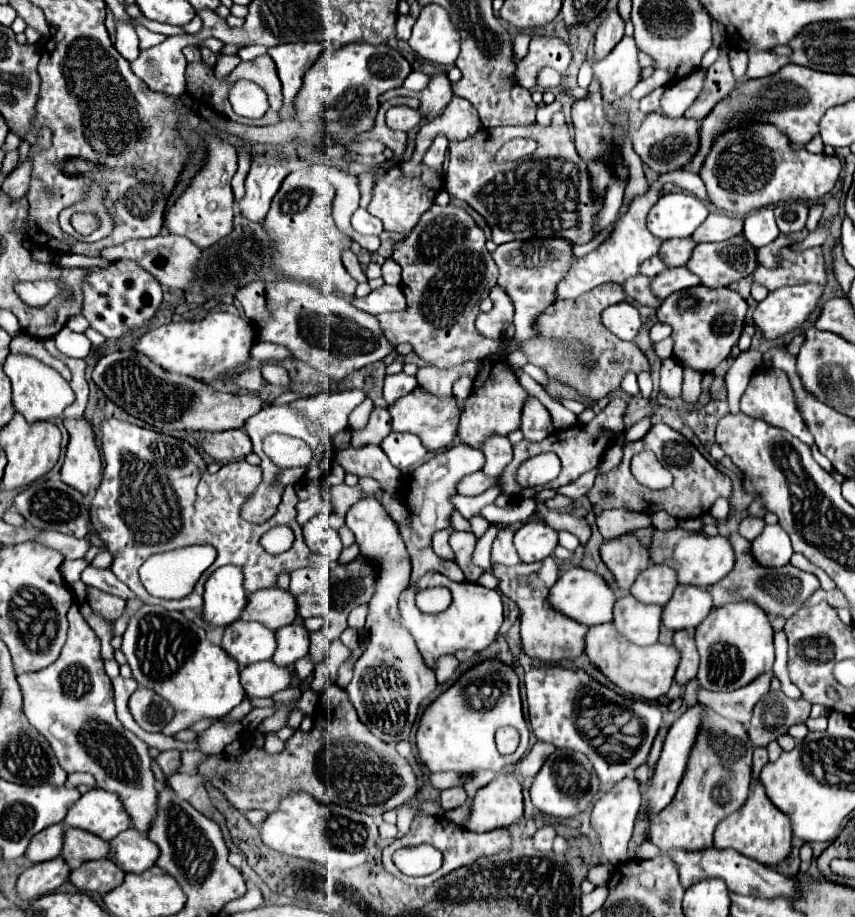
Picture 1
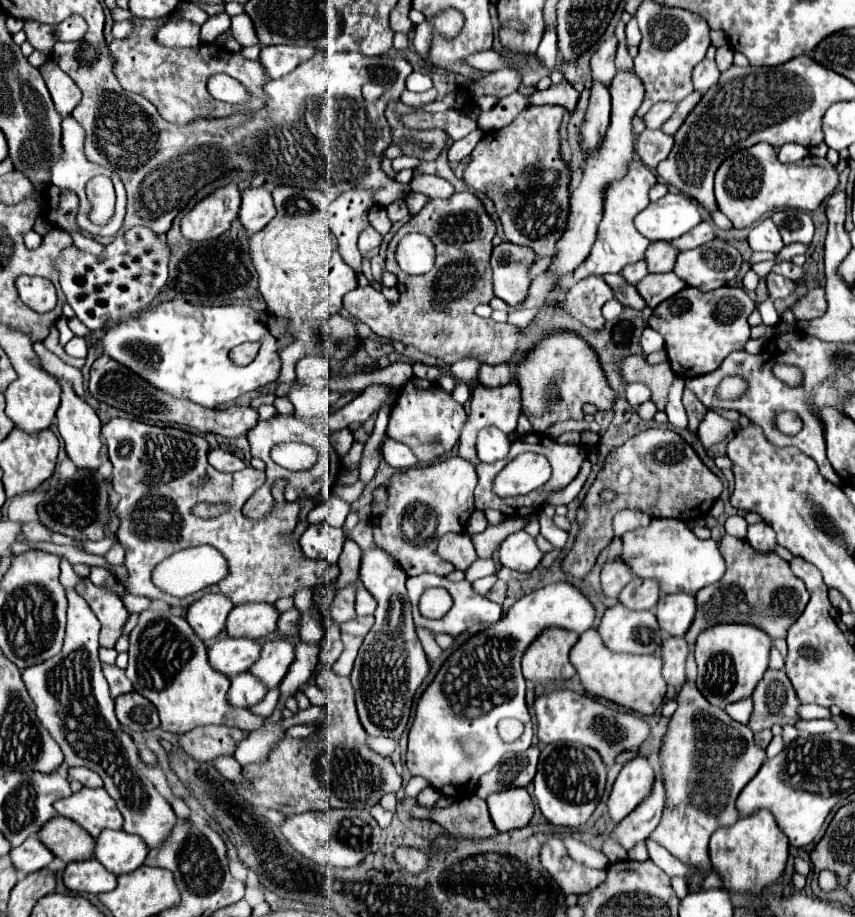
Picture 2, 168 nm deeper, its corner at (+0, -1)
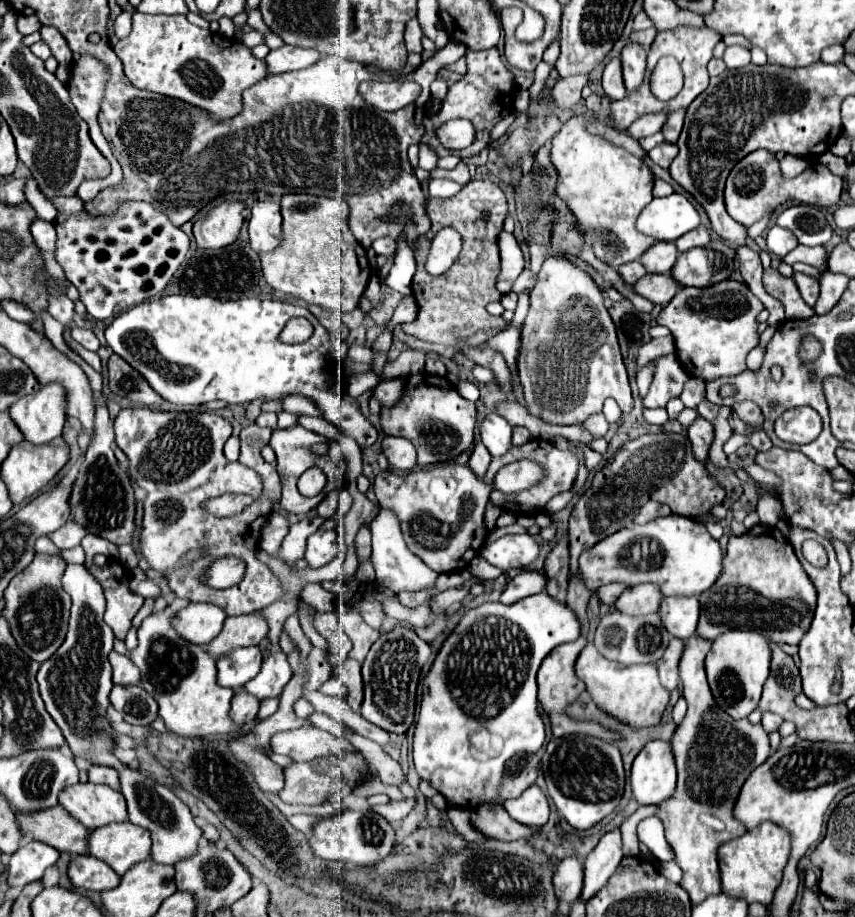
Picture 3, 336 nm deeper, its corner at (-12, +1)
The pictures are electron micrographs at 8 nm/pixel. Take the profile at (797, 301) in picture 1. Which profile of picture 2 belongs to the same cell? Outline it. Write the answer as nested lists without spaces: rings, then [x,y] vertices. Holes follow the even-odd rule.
[[[773,272],[769,273],[767,278],[768,294],[775,300],[775,298],[785,298],[793,292],[795,284],[791,280]]]

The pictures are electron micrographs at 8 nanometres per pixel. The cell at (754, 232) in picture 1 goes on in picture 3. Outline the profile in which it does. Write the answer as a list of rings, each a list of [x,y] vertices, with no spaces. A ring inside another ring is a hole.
[[[773,224],[767,232],[767,248],[769,252],[777,254],[777,256],[785,256],[789,254],[793,248],[797,246],[797,238],[791,234],[791,230],[787,228],[779,228],[777,224]]]

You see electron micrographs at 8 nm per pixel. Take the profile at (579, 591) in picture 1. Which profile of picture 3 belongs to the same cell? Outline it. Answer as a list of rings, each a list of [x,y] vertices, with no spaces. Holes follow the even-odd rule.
[[[547,592],[535,594],[535,596],[527,596],[521,602],[515,602],[511,606],[503,606],[499,602],[493,604],[483,604],[475,610],[465,612],[463,620],[459,622],[459,626],[451,632],[451,636],[445,640],[443,648],[439,650],[427,678],[425,678],[425,686],[423,686],[423,702],[421,702],[421,712],[417,718],[417,728],[415,728],[415,740],[413,740],[413,762],[415,768],[419,772],[419,776],[423,780],[429,780],[431,786],[443,794],[443,798],[447,800],[447,804],[453,804],[457,808],[477,808],[479,804],[485,802],[495,802],[497,800],[497,792],[499,792],[499,780],[503,776],[505,770],[505,762],[517,754],[517,752],[539,752],[545,740],[545,726],[543,726],[543,718],[539,714],[539,702],[537,702],[537,684],[535,684],[535,674],[543,662],[543,658],[559,644],[565,642],[573,642],[577,640],[581,634],[581,622],[577,618],[577,614],[573,614],[573,610],[565,604],[559,602],[555,598],[551,598]]]

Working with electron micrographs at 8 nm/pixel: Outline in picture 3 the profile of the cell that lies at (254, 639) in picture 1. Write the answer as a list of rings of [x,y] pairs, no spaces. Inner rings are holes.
[[[259,646],[235,648],[235,650],[219,656],[217,682],[221,686],[237,690],[237,688],[245,686],[251,678],[255,678],[255,674],[259,674],[261,662],[263,662],[263,656],[261,656]]]

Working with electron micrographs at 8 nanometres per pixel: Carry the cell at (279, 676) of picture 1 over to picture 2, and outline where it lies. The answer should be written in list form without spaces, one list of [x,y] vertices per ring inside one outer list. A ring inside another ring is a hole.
[[[243,672],[243,676],[235,676],[231,680],[227,702],[235,708],[251,708],[261,702],[265,694],[267,688],[263,688],[263,684],[259,684],[259,680],[255,680],[249,672]]]

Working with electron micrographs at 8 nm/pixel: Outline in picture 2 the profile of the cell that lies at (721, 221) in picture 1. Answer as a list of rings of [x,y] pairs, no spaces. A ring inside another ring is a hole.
[[[701,222],[697,224],[691,232],[671,240],[671,244],[677,248],[677,250],[691,250],[691,248],[697,248],[701,244],[705,244],[707,240],[713,240],[715,234],[713,234],[713,226],[709,222]]]

